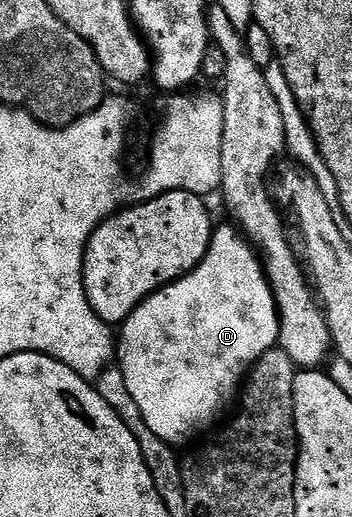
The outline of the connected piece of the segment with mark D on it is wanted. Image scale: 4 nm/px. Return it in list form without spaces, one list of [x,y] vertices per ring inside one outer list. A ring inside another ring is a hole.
[[[227,223],[213,230],[210,238],[210,246],[204,255],[202,262],[194,268],[193,271],[184,277],[179,277],[177,281],[156,293],[151,293],[146,300],[130,312],[129,317],[122,322],[120,326],[122,338],[116,341],[116,361],[122,370],[125,381],[128,383],[128,392],[132,394],[132,400],[135,401],[136,407],[140,407],[140,415],[144,415],[144,423],[156,435],[160,435],[162,441],[175,447],[181,447],[189,437],[194,437],[197,433],[202,433],[214,421],[214,416],[221,409],[226,409],[230,404],[235,404],[236,398],[240,393],[240,386],[247,376],[248,367],[253,366],[254,362],[264,355],[264,351],[275,348],[278,345],[278,308],[274,302],[274,296],[270,290],[270,284],[266,278],[266,270],[263,266],[261,256],[253,245],[247,241],[245,234],[241,229],[233,224]]]

